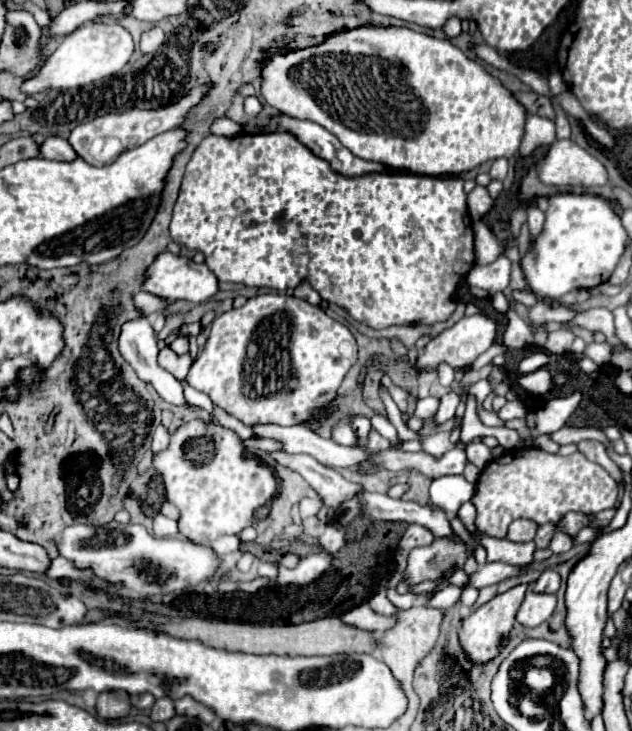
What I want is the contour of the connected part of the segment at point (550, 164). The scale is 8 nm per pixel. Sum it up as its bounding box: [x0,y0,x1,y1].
[535,139,605,185]

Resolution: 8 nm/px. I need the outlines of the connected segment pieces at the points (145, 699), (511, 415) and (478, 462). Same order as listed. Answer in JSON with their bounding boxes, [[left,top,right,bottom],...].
[[131,693,155,709],[497,401,527,421],[465,441,493,469]]

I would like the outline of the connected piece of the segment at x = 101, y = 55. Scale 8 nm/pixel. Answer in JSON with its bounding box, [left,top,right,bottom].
[21,23,133,97]

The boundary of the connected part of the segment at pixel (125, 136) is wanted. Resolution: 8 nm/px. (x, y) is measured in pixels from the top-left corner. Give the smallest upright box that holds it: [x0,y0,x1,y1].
[69,85,209,165]

